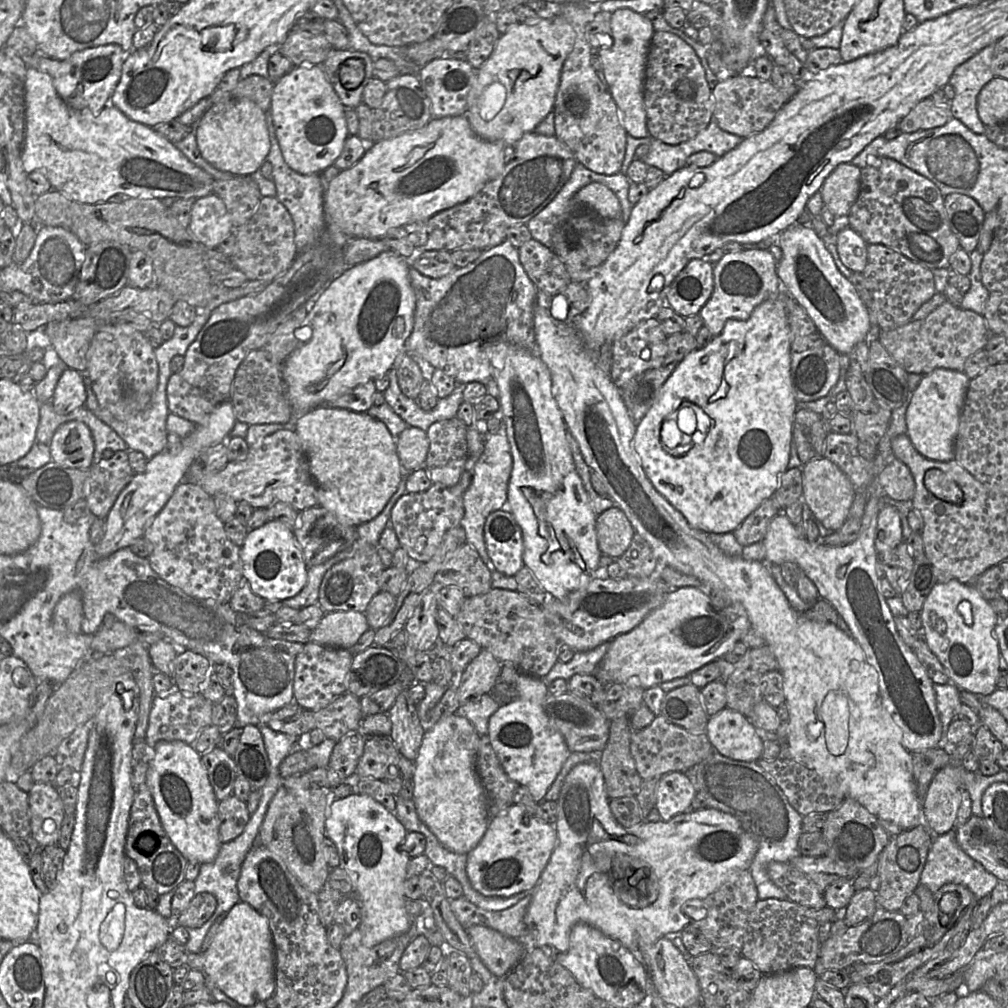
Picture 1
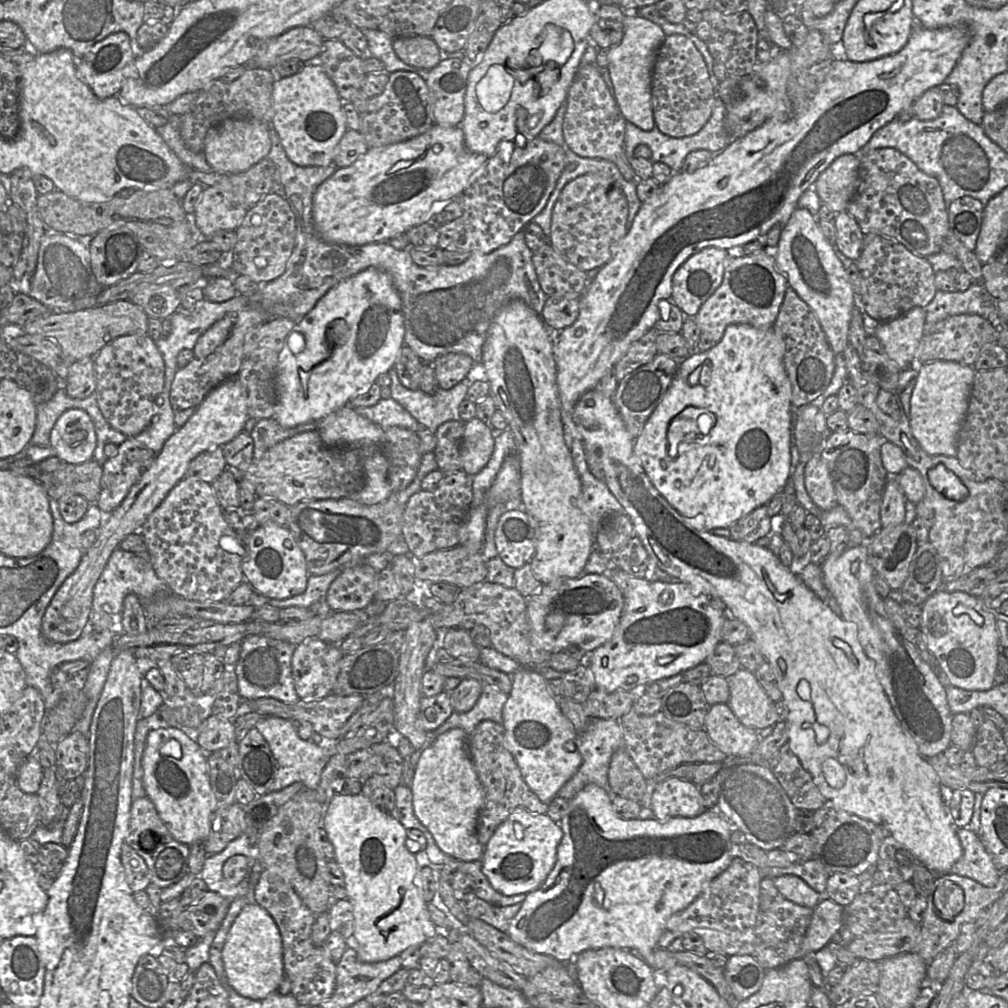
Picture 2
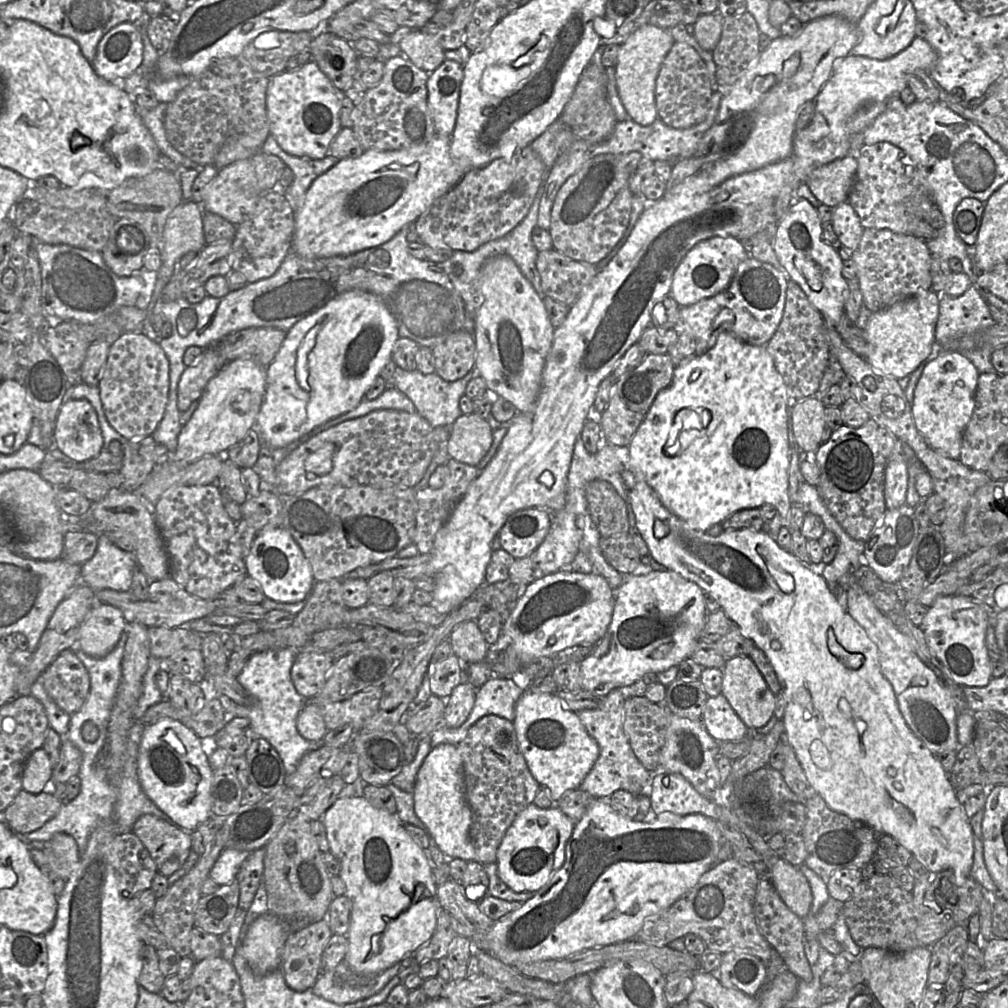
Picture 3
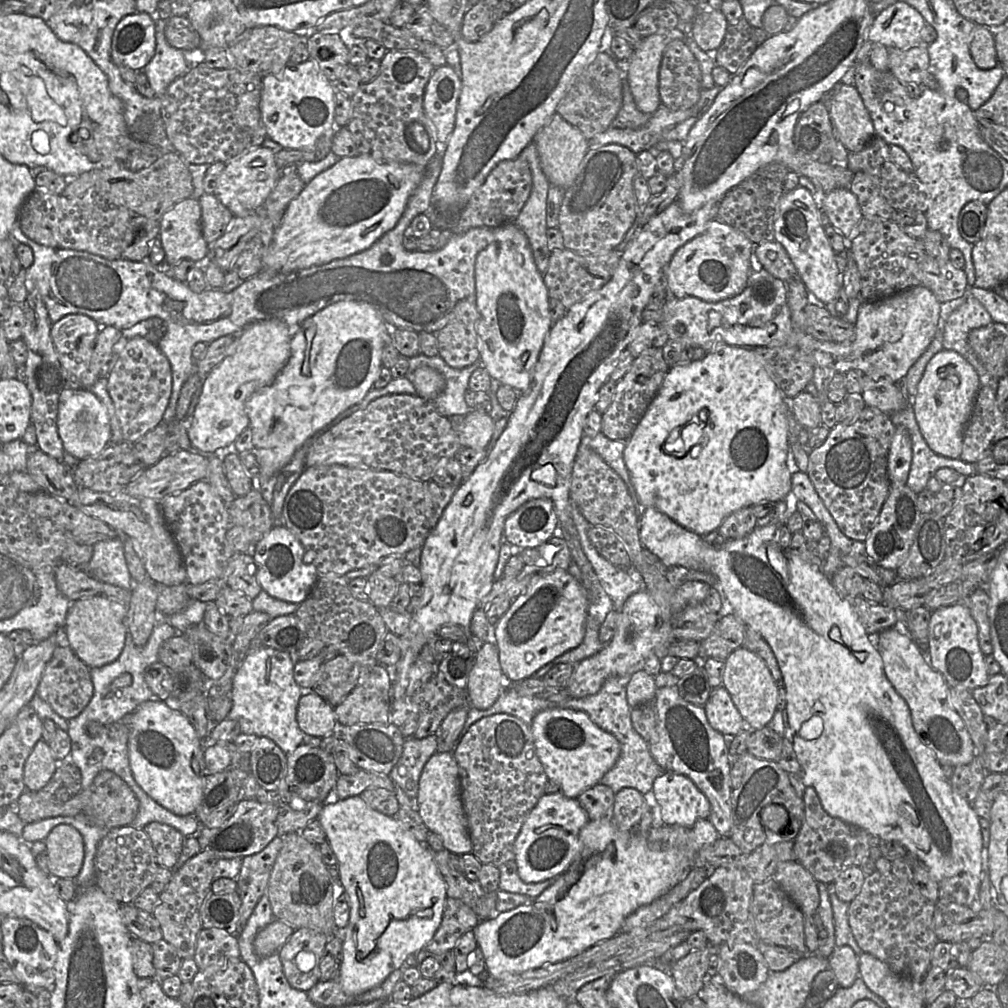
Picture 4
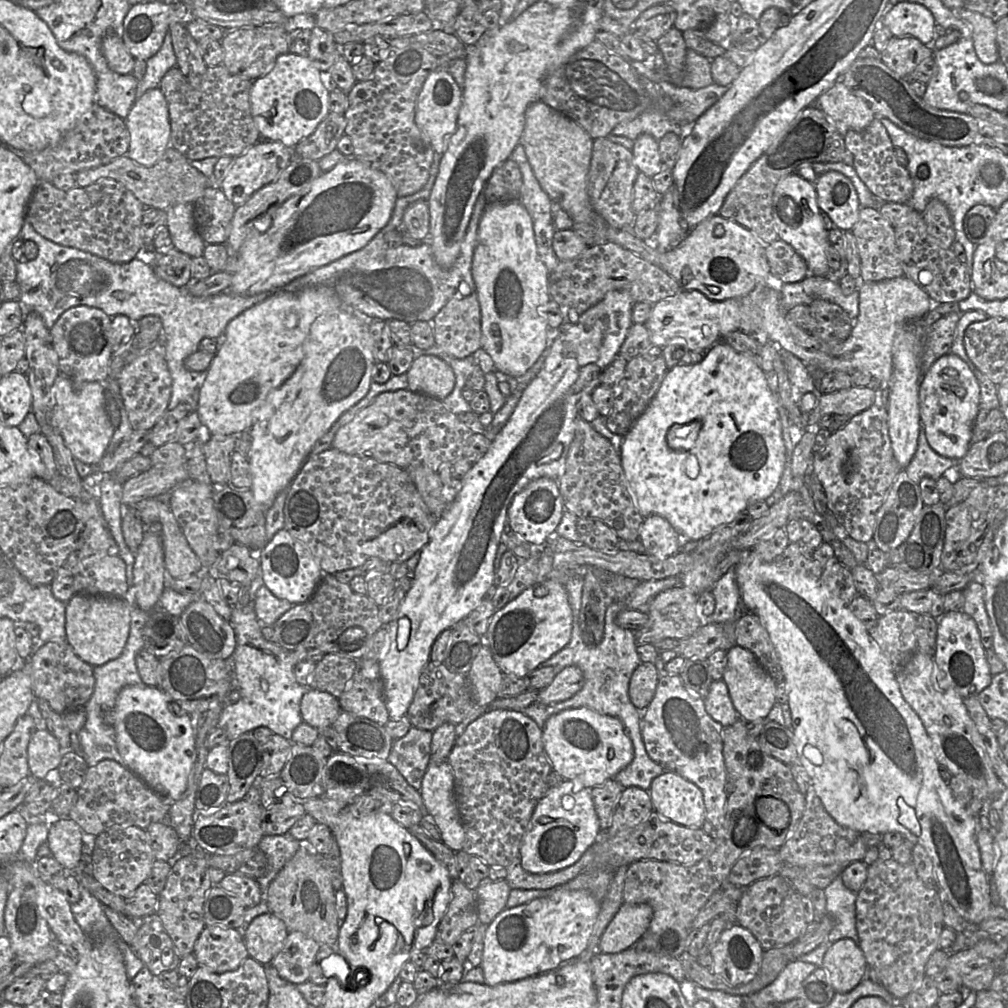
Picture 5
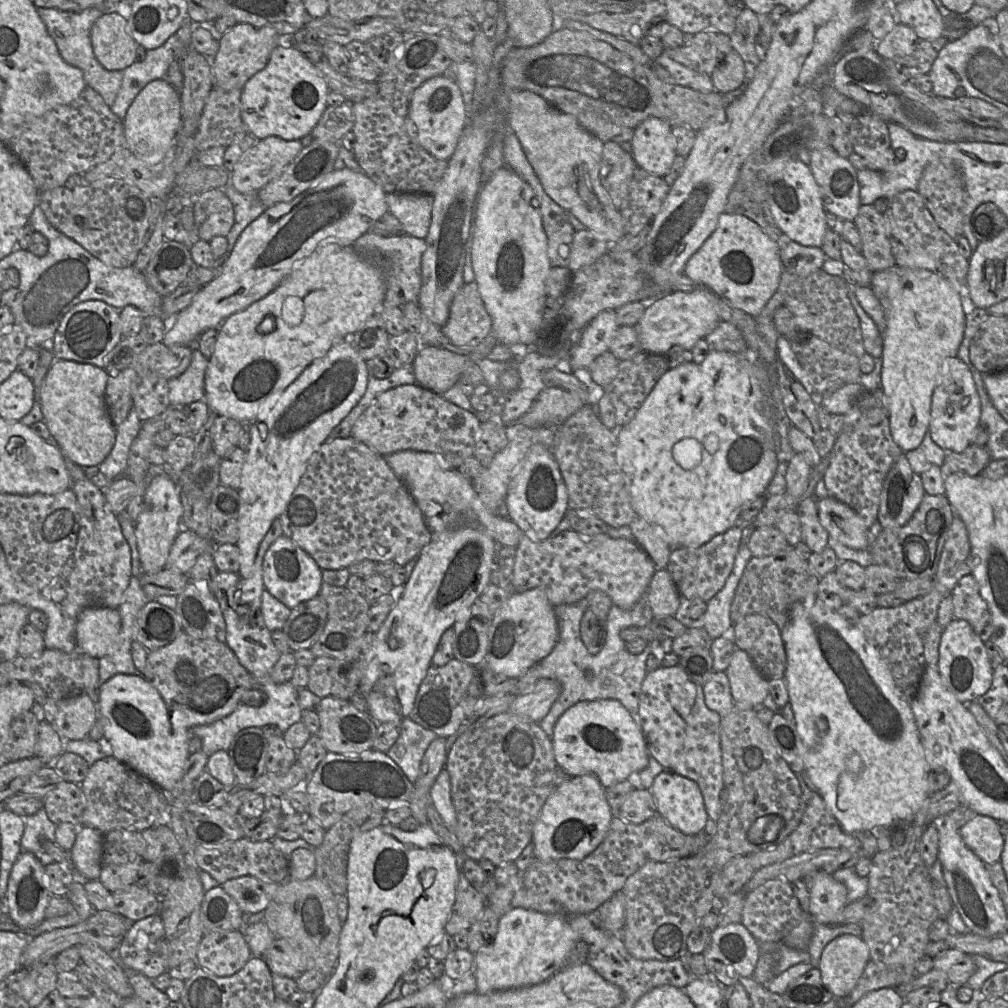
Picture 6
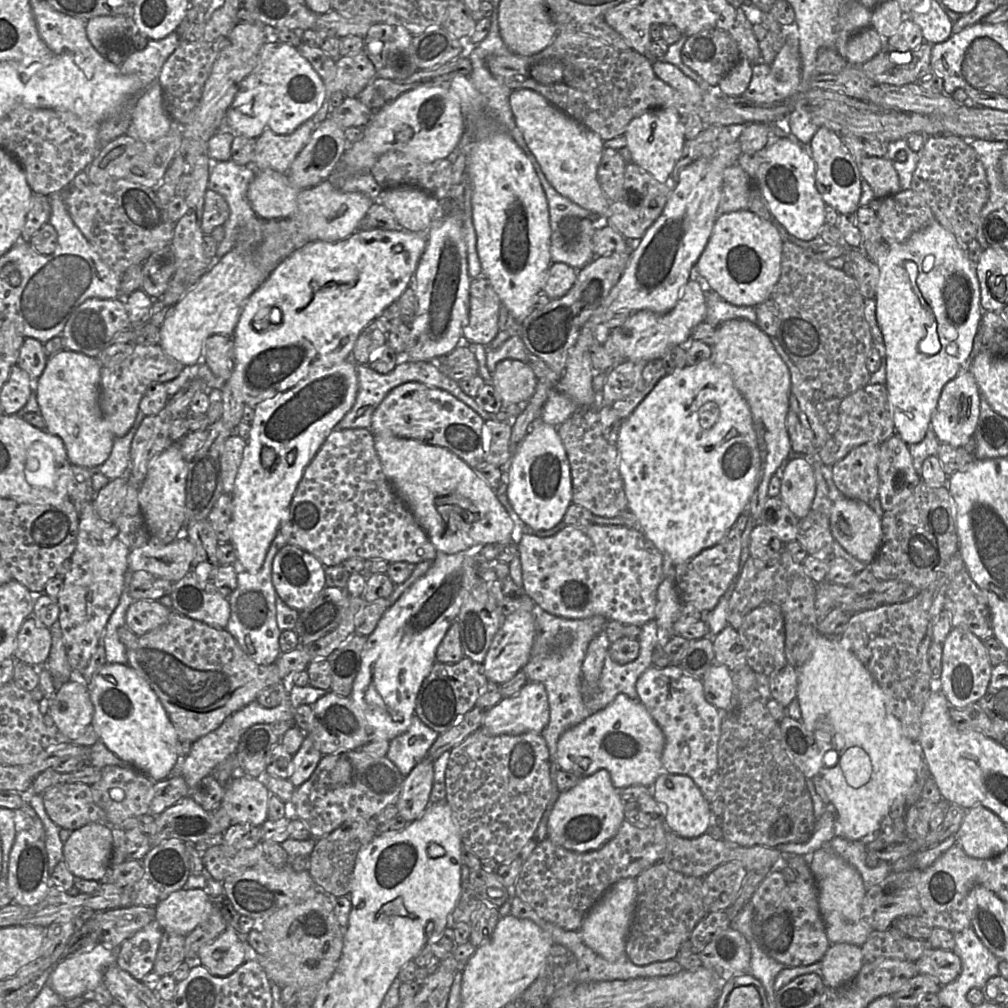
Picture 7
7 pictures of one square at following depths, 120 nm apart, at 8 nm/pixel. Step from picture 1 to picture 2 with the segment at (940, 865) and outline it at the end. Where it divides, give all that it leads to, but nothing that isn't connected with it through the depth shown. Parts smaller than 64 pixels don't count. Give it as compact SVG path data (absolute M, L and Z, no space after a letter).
M958 827L957 835L963 848L962 857L947 873L934 873L935 877L957 874L975 880L985 887L994 887L998 882L1000 870L995 866L979 833Z

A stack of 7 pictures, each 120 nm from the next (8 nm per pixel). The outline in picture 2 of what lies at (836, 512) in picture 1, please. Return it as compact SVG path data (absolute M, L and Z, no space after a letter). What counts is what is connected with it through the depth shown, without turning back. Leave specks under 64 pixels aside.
M813 454L804 469L805 488L814 503L823 511L838 505L833 480L827 462Z

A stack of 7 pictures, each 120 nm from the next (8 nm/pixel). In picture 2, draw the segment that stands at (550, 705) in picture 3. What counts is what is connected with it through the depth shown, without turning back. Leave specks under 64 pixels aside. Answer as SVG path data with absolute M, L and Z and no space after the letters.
M521 667L508 675L512 679L512 689L502 710L506 743L529 789L540 801L549 804L582 764L575 743L577 731L562 713L559 696L552 696L547 679L540 673Z

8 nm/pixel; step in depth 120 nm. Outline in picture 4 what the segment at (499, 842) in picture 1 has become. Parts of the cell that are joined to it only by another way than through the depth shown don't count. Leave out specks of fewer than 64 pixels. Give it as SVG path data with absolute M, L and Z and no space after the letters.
M560 791L542 795L524 821L514 844L514 860L521 880L538 883L565 872L580 852L579 834L589 821L577 798L568 798Z

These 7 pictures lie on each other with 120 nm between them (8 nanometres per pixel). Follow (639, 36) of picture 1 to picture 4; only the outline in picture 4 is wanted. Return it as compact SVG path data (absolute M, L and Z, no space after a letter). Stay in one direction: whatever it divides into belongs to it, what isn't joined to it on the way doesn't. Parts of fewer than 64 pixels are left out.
M671 29L642 39L628 60L627 81L637 108L653 114L661 104L659 70L663 52L673 40L684 41L683 30Z

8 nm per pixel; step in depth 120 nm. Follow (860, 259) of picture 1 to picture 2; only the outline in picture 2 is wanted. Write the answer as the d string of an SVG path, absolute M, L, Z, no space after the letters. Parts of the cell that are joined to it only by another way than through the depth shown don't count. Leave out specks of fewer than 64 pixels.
M846 210L837 214L835 228L836 244L840 252L852 261L856 261L860 257L865 236L858 223Z

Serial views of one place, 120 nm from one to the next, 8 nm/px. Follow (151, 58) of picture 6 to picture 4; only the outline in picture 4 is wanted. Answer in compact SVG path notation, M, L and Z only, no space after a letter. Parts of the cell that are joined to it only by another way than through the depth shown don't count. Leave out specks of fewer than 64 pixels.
M156 17L156 49L153 58L143 70L155 96L161 97L168 86L178 77L185 75L191 68L185 60L184 50L172 47L165 37L166 20Z

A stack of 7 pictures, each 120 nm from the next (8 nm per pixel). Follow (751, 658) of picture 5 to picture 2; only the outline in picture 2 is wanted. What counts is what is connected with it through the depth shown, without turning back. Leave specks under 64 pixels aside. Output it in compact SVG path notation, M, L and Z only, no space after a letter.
M741 667L728 678L728 683L728 705L742 724L761 730L778 722L775 702L761 687L754 672Z

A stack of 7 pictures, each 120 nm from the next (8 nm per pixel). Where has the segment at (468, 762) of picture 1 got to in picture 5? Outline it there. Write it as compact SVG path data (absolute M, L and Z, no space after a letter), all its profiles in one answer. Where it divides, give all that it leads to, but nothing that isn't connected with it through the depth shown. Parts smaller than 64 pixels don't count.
M447 761L429 763L420 788L424 808L437 825L441 842L454 852L463 850L465 830L454 793L454 774Z

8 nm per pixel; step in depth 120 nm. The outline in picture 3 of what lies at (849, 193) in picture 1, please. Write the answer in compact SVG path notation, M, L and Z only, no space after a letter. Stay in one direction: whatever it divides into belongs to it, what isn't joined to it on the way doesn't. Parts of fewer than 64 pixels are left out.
M852 155L814 167L805 183L814 196L829 207L848 200L858 168L858 160Z

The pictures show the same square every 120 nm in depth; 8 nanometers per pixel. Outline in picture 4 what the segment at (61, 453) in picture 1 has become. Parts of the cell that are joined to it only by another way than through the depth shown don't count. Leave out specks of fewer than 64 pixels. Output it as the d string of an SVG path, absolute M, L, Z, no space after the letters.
M65 387L62 390L58 402L57 426L64 451L79 460L98 455L111 440L107 408L90 389Z

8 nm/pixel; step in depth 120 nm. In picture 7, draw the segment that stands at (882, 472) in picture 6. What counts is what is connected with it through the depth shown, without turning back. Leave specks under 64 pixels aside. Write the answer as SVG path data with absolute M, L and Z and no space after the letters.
M867 443L857 446L831 466L833 481L846 498L867 504L878 498L879 445Z

